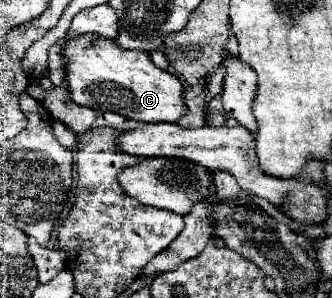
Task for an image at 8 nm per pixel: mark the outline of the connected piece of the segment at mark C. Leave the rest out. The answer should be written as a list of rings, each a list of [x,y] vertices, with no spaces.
[[[81,34],[69,38],[61,54],[65,56],[65,80],[75,104],[99,110],[117,112],[139,124],[175,122],[185,114],[183,86],[177,76],[157,68],[143,50],[123,50],[111,38]]]

